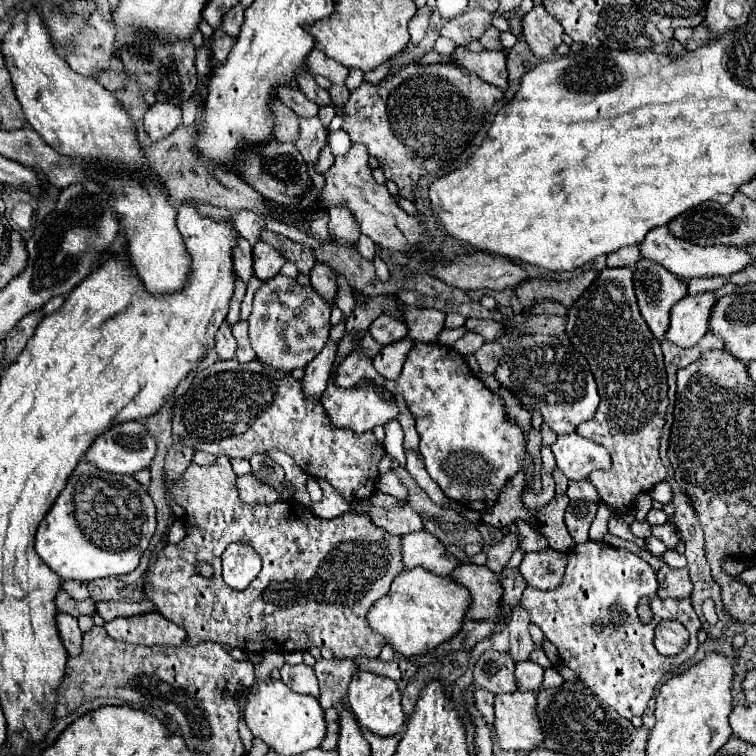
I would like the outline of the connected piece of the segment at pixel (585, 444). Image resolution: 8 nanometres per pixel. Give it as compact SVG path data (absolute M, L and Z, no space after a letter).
M571 432L567 436L557 436L557 442L551 446L557 468L569 480L585 480L593 470L611 468L611 456L607 448Z

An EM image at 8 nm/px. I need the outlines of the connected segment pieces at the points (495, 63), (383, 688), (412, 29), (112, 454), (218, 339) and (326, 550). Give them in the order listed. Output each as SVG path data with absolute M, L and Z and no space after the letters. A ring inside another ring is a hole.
M467 48L455 50L455 64L469 68L477 76L481 76L485 82L507 90L507 58L499 50L483 50L483 52L469 52Z
M357 672L349 684L347 700L351 704L351 710L355 712L357 720L369 728L371 732L379 736L395 736L401 732L401 726L405 724L405 712L401 706L401 692L397 688L397 682L385 676L377 676L371 672Z
M421 8L409 22L409 34L411 34L411 42L413 44L419 44L429 28L429 16L431 16L431 10L429 8Z
M135 420L135 422L125 422L125 424L119 424L119 426L113 426L105 434L101 434L93 442L93 446L87 450L85 460L93 462L99 470L105 470L105 472L135 474L139 470L149 468L155 452L157 452L155 438L149 436L149 432L147 432L147 428L145 428L143 422Z
M225 322L215 336L215 352L219 360L231 360L235 356L235 348L237 348L237 342L231 334L231 326Z
M219 456L215 464L211 466L199 466L199 464L191 464L183 476L177 480L177 482L167 482L167 478L163 476L163 482L167 486L167 492L169 496L185 510L185 518L183 518L183 524L185 524L185 538L179 542L179 544L165 544L163 550L157 554L157 560L151 568L147 568L145 576L143 576L143 594L147 600L151 600L157 608L157 612L161 612L167 620L179 624L181 628L187 630L187 642L189 644L201 644L201 642L217 642L221 646L233 646L233 648L239 648L239 650L245 650L245 652L265 652L265 650L273 650L273 652L295 652L295 650L307 650L307 648L321 648L321 646L327 646L329 650L333 650L333 654L337 656L343 656L343 642L345 642L345 658L359 658L359 656L365 656L365 658L377 658L381 648L385 646L385 640L383 636L379 636L377 632L371 632L369 624L367 624L367 612L369 608L389 592L389 586L393 582L393 578L403 572L403 560L401 560L401 548L399 548L399 540L403 536L391 536L389 532L377 528L371 524L371 520L363 514L355 514L355 512L349 512L349 514L343 514L343 516L337 516L333 520L325 520L325 518L319 518L315 516L307 506L303 506L301 502L295 502L295 500L277 500L275 504L243 504L239 500L239 492L235 488L235 480L237 480L237 474L233 472L231 468L231 462L227 456ZM231 542L249 542L249 546L253 546L257 550L259 556L263 556L263 570L259 572L259 578L255 578L249 588L245 588L243 592L237 592L233 588L229 588L223 578L221 578L221 552L225 550L227 544ZM197 562L209 562L213 568L215 568L215 574L213 578L203 578L195 572L195 564Z

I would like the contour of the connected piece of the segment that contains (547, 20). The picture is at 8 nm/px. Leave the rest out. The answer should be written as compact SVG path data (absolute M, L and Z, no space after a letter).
M535 6L529 14L523 16L523 36L537 58L551 56L557 46L563 42L563 28L545 12L543 6Z

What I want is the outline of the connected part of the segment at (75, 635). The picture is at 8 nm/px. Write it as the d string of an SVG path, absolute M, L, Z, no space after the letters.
M57 614L57 628L61 634L61 640L69 652L69 656L79 656L81 650L81 642L83 642L83 634L77 626L77 618L69 616L69 614Z

